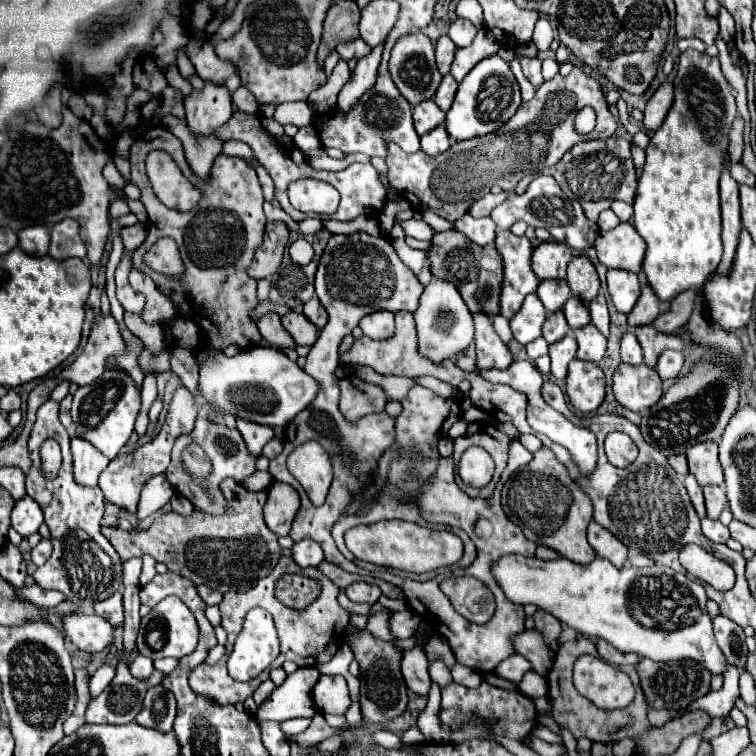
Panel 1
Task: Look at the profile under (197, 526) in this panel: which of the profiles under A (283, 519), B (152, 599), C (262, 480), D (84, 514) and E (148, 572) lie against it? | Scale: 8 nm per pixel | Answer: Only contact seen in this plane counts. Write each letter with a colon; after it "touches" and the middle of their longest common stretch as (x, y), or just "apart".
A: touches (263, 517)
B: touches (183, 576)
C: touches (251, 490)
D: touches (111, 544)
E: touches (150, 556)

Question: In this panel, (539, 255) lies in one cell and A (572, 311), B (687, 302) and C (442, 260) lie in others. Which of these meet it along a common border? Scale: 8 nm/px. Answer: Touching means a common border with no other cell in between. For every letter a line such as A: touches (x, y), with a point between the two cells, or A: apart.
A: apart
B: apart
C: apart

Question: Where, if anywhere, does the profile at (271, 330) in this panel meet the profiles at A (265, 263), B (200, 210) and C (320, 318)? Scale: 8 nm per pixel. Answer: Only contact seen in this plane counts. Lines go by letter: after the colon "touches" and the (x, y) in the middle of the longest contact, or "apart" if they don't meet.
A: apart
B: touches (258, 329)
C: apart

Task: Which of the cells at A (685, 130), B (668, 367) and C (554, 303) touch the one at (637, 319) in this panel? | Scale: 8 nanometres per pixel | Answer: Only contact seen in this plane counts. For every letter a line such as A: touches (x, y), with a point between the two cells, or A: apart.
A: touches (654, 292)
B: apart
C: apart

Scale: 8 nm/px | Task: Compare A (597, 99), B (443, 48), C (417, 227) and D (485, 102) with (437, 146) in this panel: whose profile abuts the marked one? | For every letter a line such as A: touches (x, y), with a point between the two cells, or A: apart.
A: touches (435, 155)
B: apart
C: apart
D: touches (448, 133)

